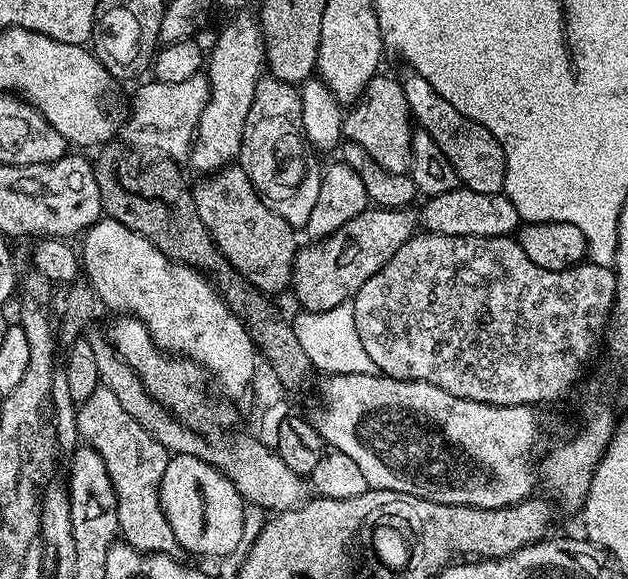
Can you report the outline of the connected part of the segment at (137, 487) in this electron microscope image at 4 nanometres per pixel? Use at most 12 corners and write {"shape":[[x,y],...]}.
{"shape":[[98,386],[78,404],[132,548],[176,553],[161,508],[171,453]]}

